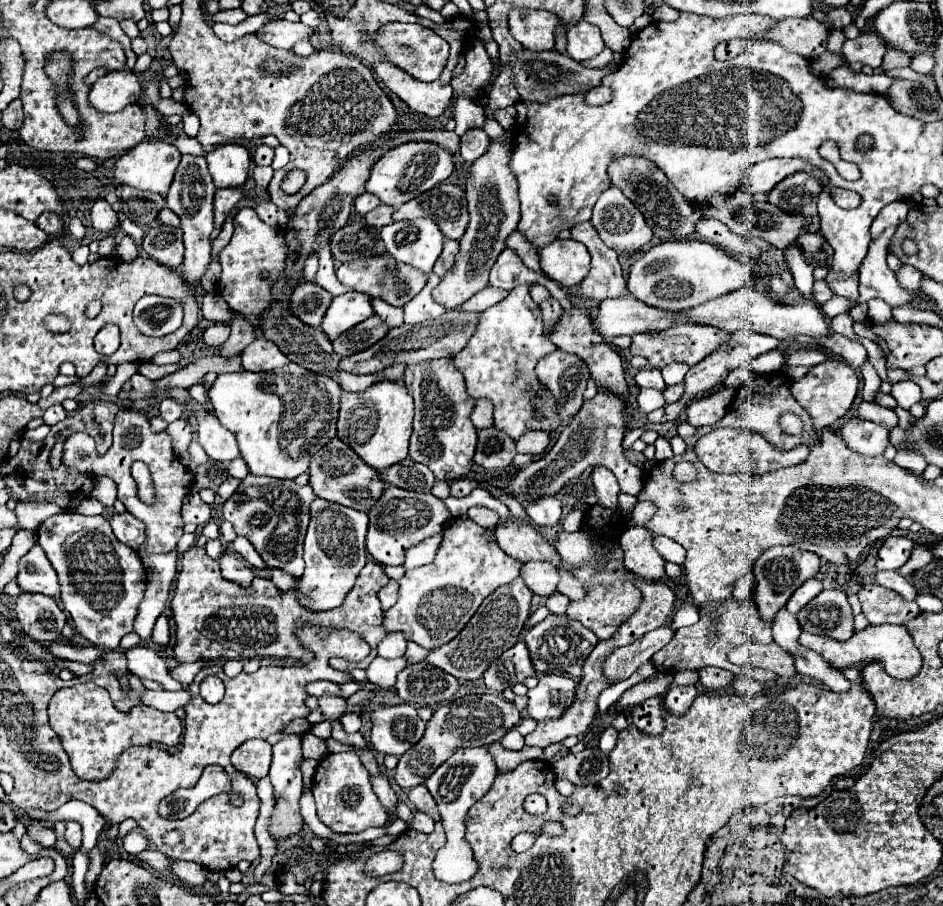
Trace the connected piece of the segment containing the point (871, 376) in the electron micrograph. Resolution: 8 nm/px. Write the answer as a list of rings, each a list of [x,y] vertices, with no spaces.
[[[867,363],[867,365],[861,369],[861,375],[863,375],[863,400],[875,402],[875,393],[879,393],[879,387],[882,382],[879,375],[877,375],[877,371],[873,369],[871,363]]]

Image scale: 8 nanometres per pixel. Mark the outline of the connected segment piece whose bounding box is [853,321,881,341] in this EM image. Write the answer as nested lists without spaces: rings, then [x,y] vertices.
[[[869,321],[855,323],[855,325],[853,325],[853,329],[855,329],[855,333],[857,333],[857,335],[861,335],[861,337],[867,337],[867,339],[873,339],[873,341],[881,341],[881,337],[879,337],[879,335],[875,335],[875,331],[873,331],[873,327],[871,327],[871,323],[869,323]]]

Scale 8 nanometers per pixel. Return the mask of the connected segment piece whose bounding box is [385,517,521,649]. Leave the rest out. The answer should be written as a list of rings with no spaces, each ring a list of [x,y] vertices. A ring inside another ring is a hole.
[[[457,517],[445,525],[443,543],[431,565],[407,571],[399,579],[399,601],[385,611],[385,629],[403,631],[407,639],[425,649],[435,649],[453,639],[479,609],[479,603],[503,583],[519,577],[521,561],[509,557],[499,545],[481,539],[483,527]]]

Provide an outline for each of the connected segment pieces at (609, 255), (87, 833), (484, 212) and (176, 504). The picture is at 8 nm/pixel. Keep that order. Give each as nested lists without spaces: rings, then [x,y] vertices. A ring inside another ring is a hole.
[[[589,221],[579,223],[571,229],[571,237],[581,241],[591,253],[591,271],[579,285],[581,295],[597,301],[611,297],[629,297],[617,253],[599,239],[595,227]]]
[[[69,801],[63,807],[59,807],[57,811],[51,811],[51,813],[31,809],[27,815],[31,819],[37,819],[37,821],[49,821],[51,825],[59,823],[59,821],[65,821],[65,823],[77,821],[83,827],[83,849],[93,849],[95,843],[97,843],[97,835],[103,829],[103,821],[101,821],[99,813],[93,811],[93,807],[89,807],[87,803],[81,803],[81,801]]]
[[[491,141],[485,155],[481,155],[469,169],[465,197],[469,209],[469,225],[461,237],[461,251],[455,257],[455,265],[433,289],[433,299],[447,309],[459,307],[463,301],[473,297],[477,291],[487,287],[489,267],[495,263],[497,255],[505,249],[505,239],[517,229],[519,223],[519,199],[517,199],[517,179],[509,171],[511,145]]]
[[[119,411],[117,419],[115,419],[115,431],[113,431],[113,445],[107,451],[107,455],[99,457],[95,453],[95,443],[89,435],[85,433],[73,433],[69,439],[65,439],[63,443],[63,463],[71,465],[79,471],[91,471],[95,475],[105,475],[111,477],[117,483],[119,489],[119,501],[127,507],[127,511],[131,515],[135,515],[139,521],[145,523],[145,533],[147,533],[147,541],[143,551],[147,551],[149,555],[155,553],[167,553],[171,549],[175,549],[177,541],[183,535],[183,523],[181,523],[181,503],[185,499],[185,495],[189,493],[191,485],[193,485],[193,473],[181,465],[181,461],[177,459],[177,455],[173,453],[171,447],[171,439],[169,435],[163,433],[155,433],[149,427],[149,419],[145,413],[141,411]],[[133,461],[143,461],[149,465],[151,471],[151,479],[155,483],[155,491],[157,491],[157,503],[155,505],[145,505],[137,499],[137,483],[131,477],[131,465]]]

